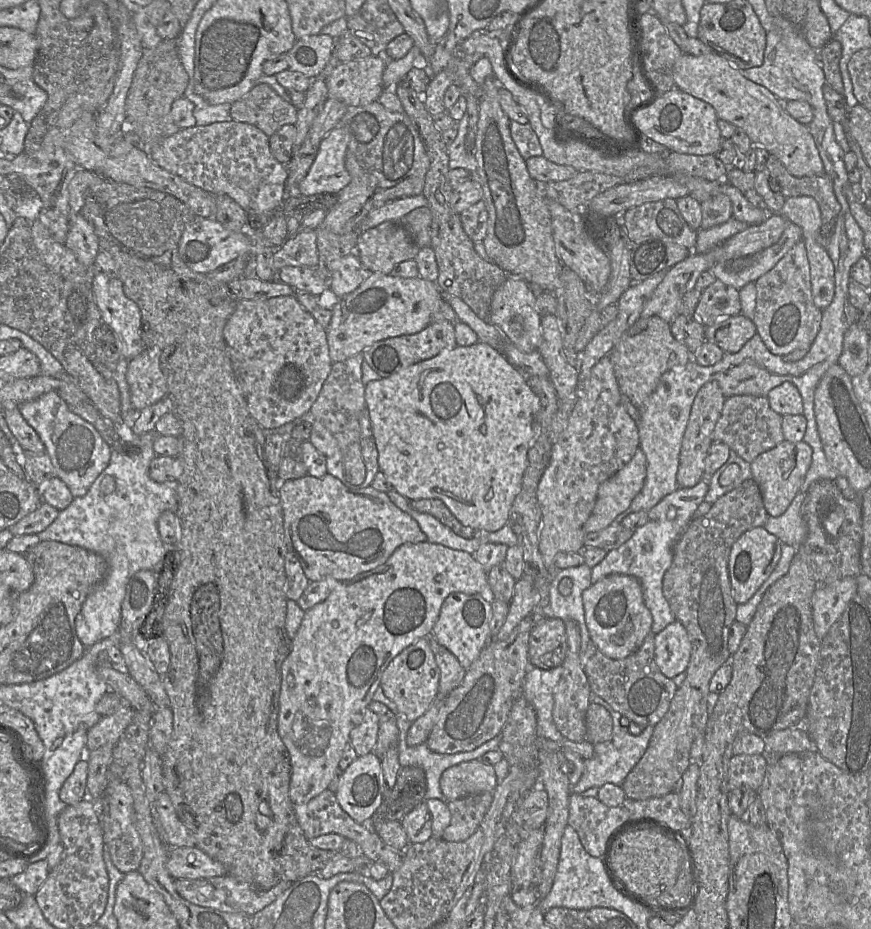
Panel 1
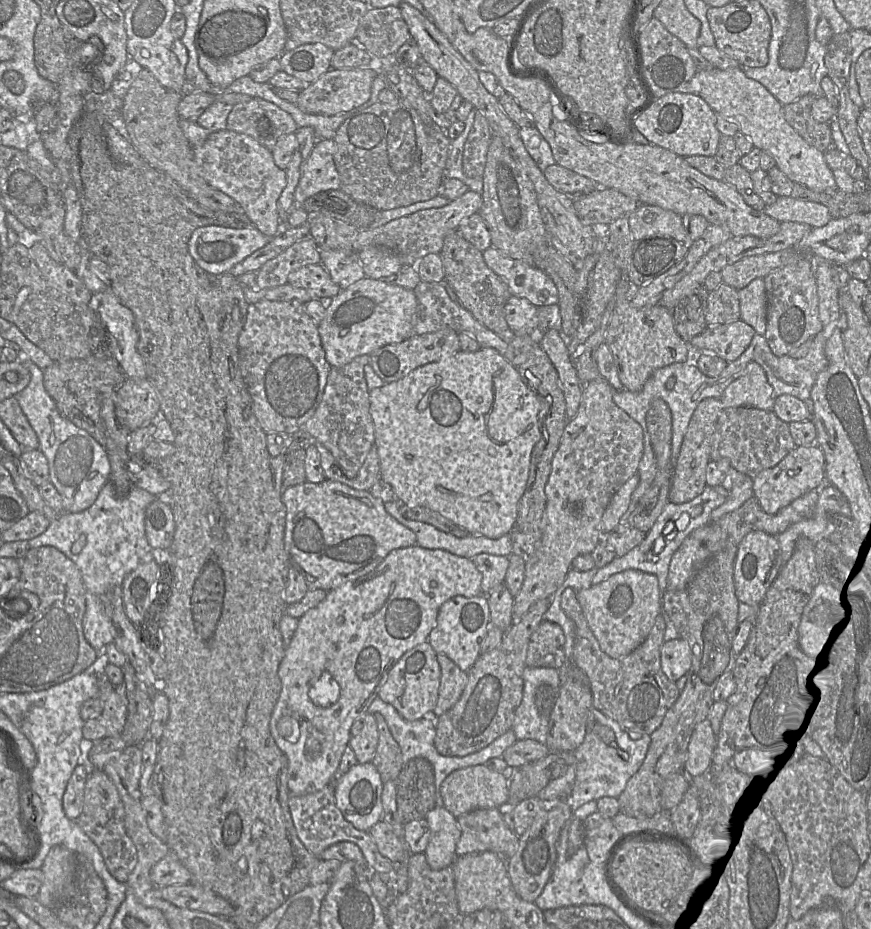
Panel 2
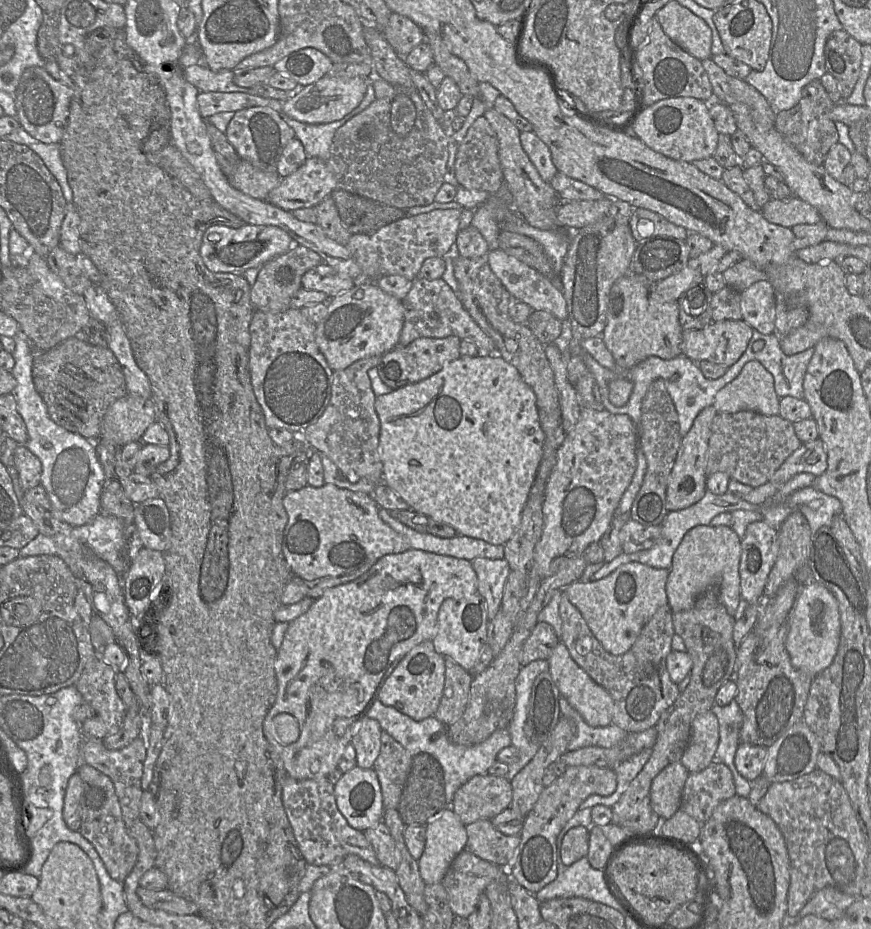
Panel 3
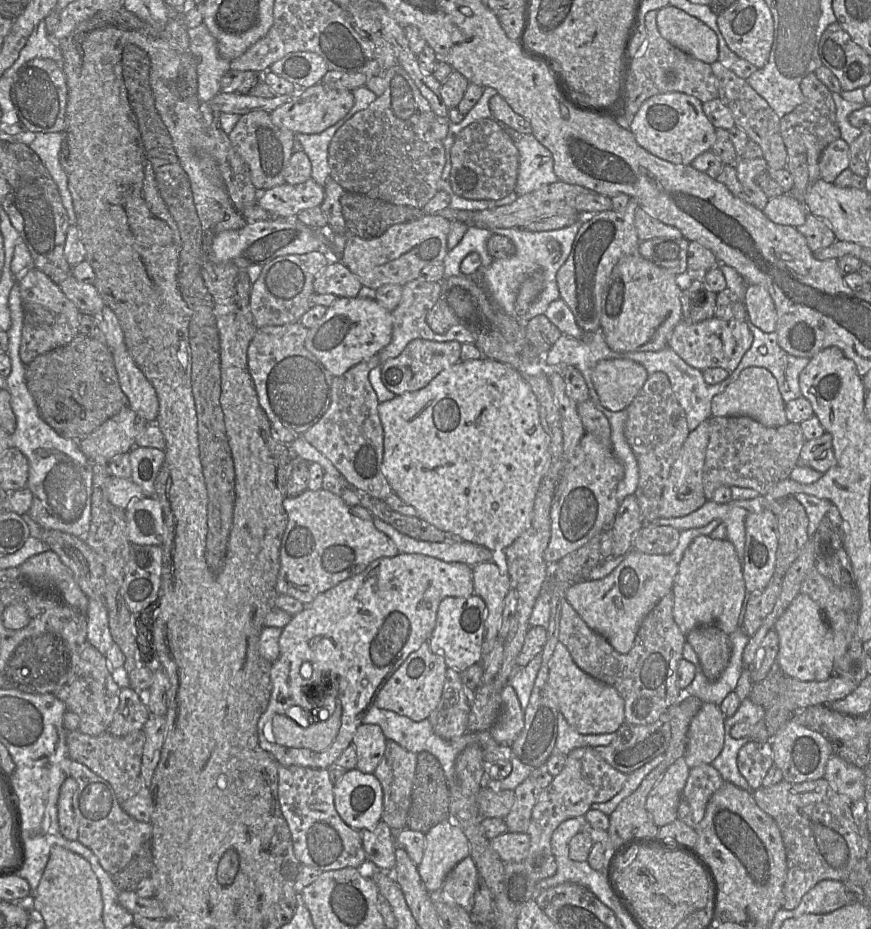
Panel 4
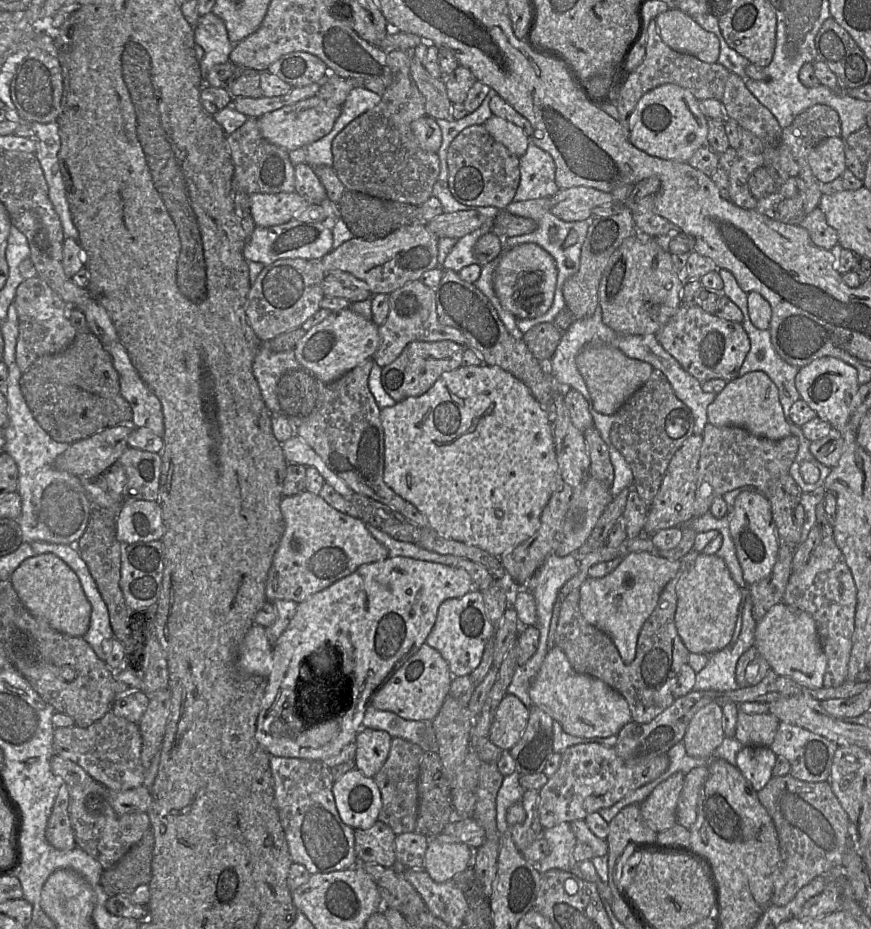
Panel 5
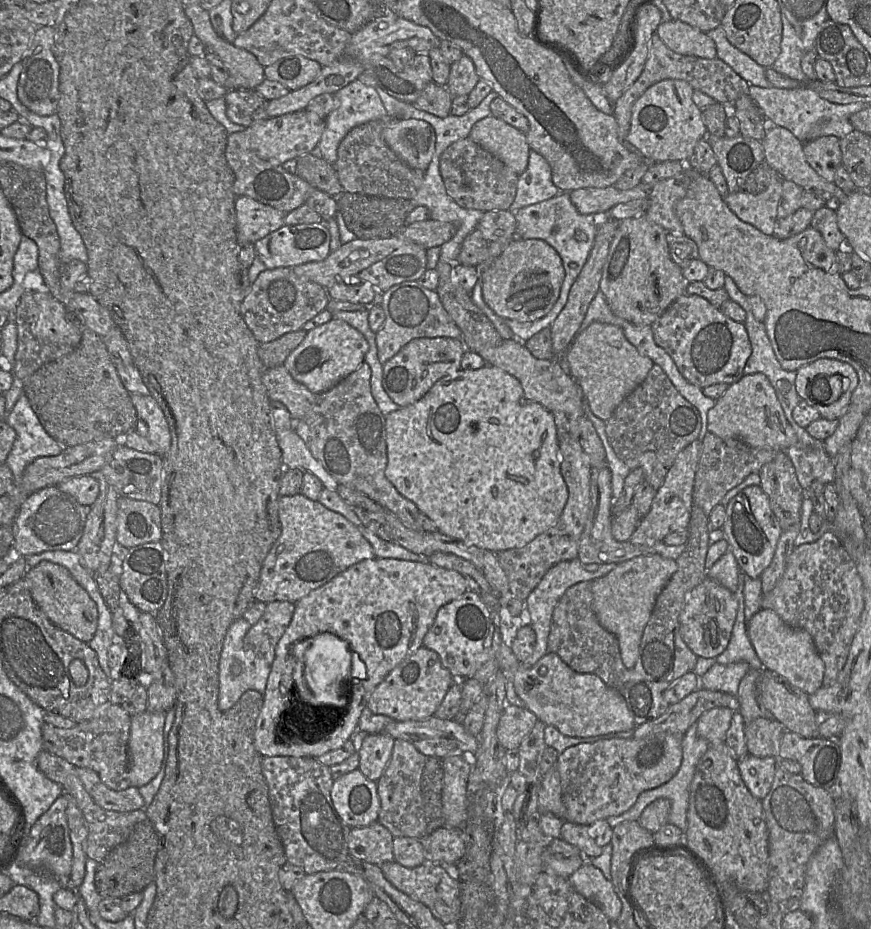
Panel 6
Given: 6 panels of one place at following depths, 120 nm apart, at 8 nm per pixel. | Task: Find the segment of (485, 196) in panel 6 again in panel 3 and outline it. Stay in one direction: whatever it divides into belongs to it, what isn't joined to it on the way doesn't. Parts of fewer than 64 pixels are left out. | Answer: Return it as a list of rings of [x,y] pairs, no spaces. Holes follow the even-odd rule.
[[[484,116],[478,117],[468,129],[458,148],[454,167],[457,181],[466,189],[483,190],[492,195],[502,186],[504,176],[496,133]]]

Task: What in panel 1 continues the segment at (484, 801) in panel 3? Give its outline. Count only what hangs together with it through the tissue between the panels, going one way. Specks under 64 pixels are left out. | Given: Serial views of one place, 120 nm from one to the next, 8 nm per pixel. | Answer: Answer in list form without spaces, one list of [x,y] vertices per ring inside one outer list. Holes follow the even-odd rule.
[[[480,760],[450,767],[440,778],[440,788],[446,801],[483,792],[493,792],[497,785],[494,767]]]

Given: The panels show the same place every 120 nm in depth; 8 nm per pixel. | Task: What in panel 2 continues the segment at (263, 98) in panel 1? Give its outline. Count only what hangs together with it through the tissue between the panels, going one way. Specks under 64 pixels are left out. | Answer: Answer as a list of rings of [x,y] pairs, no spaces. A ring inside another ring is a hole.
[[[259,97],[234,105],[227,120],[227,129],[251,136],[270,151],[281,136],[297,128],[289,113]]]

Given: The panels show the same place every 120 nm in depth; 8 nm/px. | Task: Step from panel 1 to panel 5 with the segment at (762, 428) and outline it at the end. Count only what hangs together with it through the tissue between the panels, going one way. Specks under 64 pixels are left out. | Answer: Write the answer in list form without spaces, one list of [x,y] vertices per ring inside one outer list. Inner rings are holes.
[[[709,422],[706,423],[702,436],[694,516],[710,511],[716,497],[741,486],[754,486],[759,492],[766,493],[768,487],[779,477],[789,474],[799,448],[799,441],[793,434],[780,440],[770,440],[754,436],[742,427],[717,427]]]

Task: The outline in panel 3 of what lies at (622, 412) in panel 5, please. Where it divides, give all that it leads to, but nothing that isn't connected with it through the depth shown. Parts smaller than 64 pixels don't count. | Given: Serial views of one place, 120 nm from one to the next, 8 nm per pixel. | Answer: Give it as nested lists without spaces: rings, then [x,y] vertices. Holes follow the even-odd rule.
[[[655,380],[648,388],[641,407],[639,445],[647,462],[647,469],[640,490],[630,511],[630,519],[644,526],[661,525],[667,515],[666,491],[682,442],[678,414],[663,380]]]

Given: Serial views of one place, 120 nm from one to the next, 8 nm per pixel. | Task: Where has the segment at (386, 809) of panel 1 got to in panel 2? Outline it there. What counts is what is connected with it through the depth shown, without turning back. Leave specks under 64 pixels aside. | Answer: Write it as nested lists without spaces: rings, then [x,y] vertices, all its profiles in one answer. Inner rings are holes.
[[[416,757],[404,764],[396,779],[396,805],[399,821],[406,824],[423,819],[436,807],[435,773],[432,763]]]

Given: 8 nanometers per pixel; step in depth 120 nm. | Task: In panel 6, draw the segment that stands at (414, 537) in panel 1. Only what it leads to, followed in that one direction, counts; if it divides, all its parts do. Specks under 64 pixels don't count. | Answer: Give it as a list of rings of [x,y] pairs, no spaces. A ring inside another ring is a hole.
[[[302,493],[280,496],[278,517],[281,535],[262,564],[255,601],[266,604],[274,601],[296,603],[350,566],[376,557],[371,544],[357,526],[342,514]]]

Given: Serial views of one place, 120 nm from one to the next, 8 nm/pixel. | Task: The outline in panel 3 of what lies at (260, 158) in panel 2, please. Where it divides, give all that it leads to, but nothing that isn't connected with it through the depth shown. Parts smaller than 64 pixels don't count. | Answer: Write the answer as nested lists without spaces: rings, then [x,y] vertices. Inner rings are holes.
[[[243,159],[235,171],[226,177],[233,188],[259,200],[267,200],[269,193],[282,180],[278,172],[264,172]]]

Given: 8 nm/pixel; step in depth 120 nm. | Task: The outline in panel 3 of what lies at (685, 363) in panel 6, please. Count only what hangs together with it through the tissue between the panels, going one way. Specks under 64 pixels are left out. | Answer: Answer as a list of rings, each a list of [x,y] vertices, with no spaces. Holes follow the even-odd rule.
[[[743,319],[712,321],[700,330],[682,330],[682,354],[699,363],[709,361],[730,367],[746,351],[753,328]]]

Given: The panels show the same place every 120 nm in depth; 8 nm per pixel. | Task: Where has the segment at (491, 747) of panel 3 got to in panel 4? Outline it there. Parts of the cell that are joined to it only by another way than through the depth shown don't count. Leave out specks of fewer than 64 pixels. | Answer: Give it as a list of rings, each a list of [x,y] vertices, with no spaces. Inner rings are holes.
[[[374,705],[370,706],[367,710],[362,719],[362,723],[380,726],[387,740],[393,740],[409,752],[418,754],[422,751],[427,751],[434,755],[443,768],[446,780],[448,782],[448,789],[450,786],[450,781],[454,775],[456,759],[466,747],[470,745],[479,745],[483,750],[485,750],[492,745],[500,745],[492,738],[490,731],[466,732],[457,738],[447,740],[438,736],[434,732],[429,719],[413,721],[406,716],[399,715],[386,709],[377,708]]]

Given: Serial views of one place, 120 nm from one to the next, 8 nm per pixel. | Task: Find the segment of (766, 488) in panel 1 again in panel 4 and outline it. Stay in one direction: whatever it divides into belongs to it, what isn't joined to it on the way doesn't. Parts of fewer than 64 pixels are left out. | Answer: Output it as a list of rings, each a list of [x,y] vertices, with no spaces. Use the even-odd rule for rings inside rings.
[[[826,432],[819,438],[807,440],[798,458],[799,466],[810,467],[821,473],[825,473],[835,463],[832,436]]]

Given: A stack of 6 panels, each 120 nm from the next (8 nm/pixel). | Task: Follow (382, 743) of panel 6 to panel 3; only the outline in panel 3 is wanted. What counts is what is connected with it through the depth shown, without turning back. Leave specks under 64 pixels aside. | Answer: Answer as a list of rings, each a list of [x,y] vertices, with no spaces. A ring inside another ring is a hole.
[[[363,717],[353,732],[351,744],[355,748],[357,766],[373,768],[381,748],[382,729],[377,720]]]

